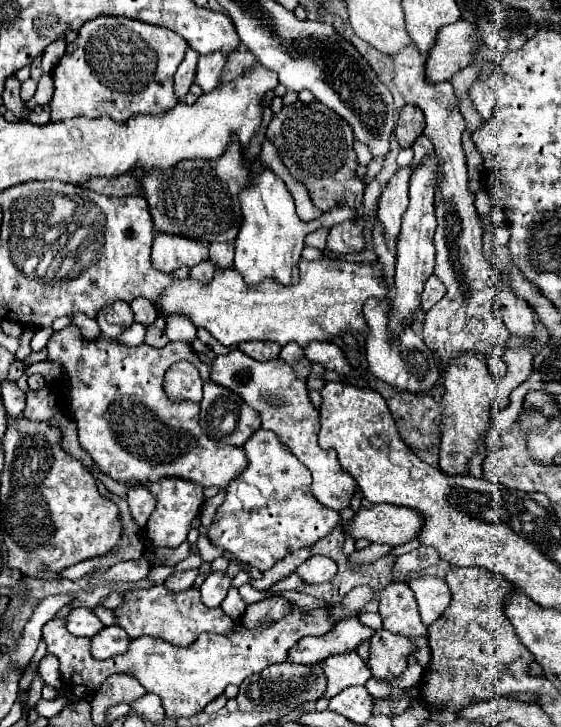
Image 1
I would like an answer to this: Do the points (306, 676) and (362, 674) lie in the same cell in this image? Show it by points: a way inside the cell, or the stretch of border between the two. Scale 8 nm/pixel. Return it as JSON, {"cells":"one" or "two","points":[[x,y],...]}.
{"cells":"two","points":[[321,664],[323,667],[323,672],[325,673],[325,676],[328,680],[327,689],[324,697]]}

